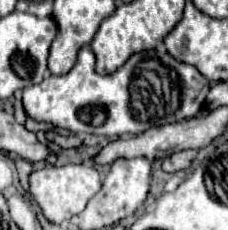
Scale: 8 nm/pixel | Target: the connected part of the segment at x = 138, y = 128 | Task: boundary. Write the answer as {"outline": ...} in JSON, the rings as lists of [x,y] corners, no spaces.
{"outline":[[[84,46],[68,74],[48,76],[40,84],[24,88],[22,102],[28,118],[70,132],[118,138],[122,134],[142,134],[152,126],[194,118],[204,106],[208,90],[208,80],[194,66],[178,62],[174,56],[170,62],[166,52],[156,50],[132,54],[116,72],[100,76],[94,70],[94,52]]]}

